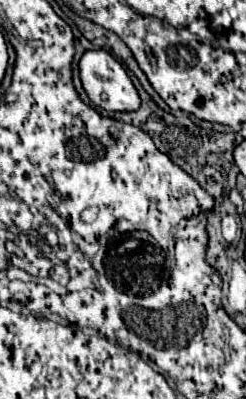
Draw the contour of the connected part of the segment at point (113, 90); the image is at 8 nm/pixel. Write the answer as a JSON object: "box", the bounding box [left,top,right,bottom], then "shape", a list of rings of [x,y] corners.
{"box":[79,50,141,112],"shape":[[[87,50],[81,60],[79,60],[79,78],[83,84],[83,90],[87,92],[89,100],[103,108],[103,110],[111,110],[111,112],[127,112],[127,110],[137,110],[141,106],[139,94],[133,86],[133,82],[129,80],[127,72],[123,70],[123,66],[105,50]]]}

